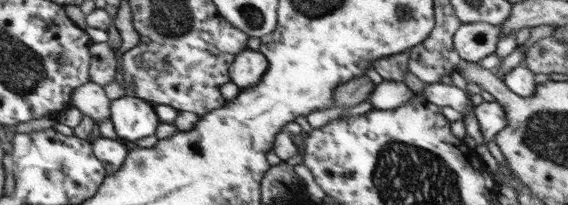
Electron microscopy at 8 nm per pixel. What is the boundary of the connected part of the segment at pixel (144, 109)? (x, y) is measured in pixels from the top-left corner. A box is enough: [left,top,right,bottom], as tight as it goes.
[110,96,160,142]

